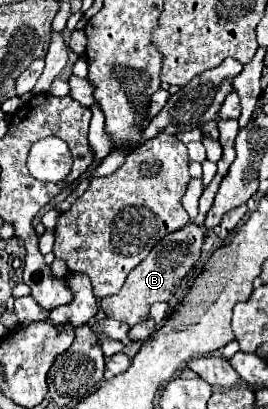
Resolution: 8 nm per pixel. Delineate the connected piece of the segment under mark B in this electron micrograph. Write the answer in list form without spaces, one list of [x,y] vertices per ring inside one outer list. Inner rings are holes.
[[[189,222],[183,230],[167,234],[151,252],[149,256],[127,276],[123,288],[101,300],[101,308],[109,318],[123,320],[129,326],[135,326],[139,320],[147,318],[147,312],[153,302],[169,302],[177,290],[177,286],[183,282],[183,278],[191,272],[193,264],[201,256],[203,246],[203,228]]]

